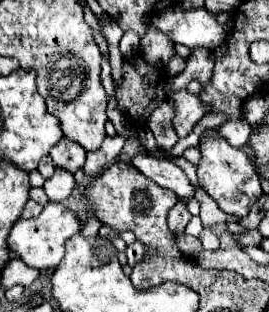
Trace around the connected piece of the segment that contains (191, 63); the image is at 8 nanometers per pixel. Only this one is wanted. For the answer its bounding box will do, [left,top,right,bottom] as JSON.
[165,47,213,97]

